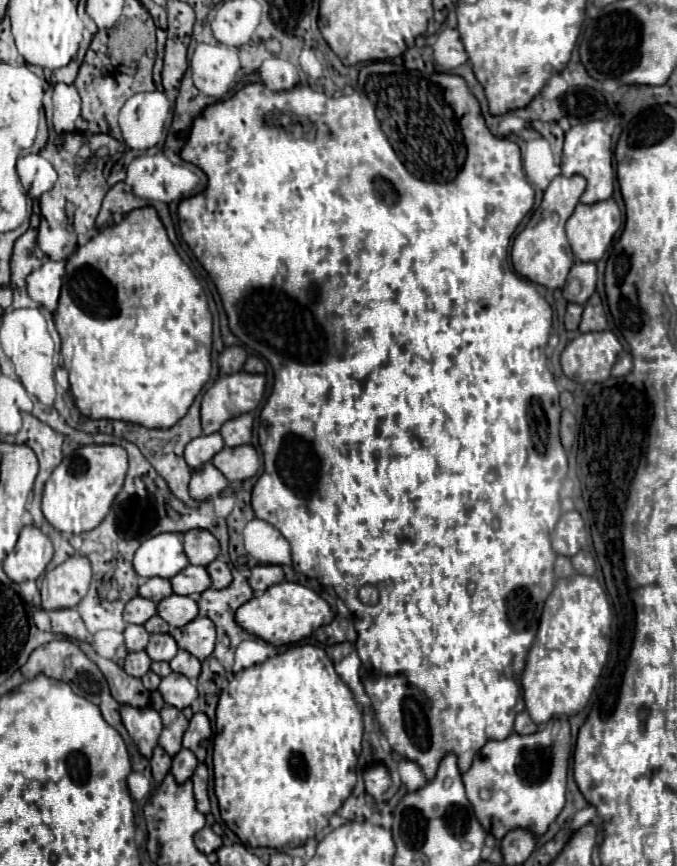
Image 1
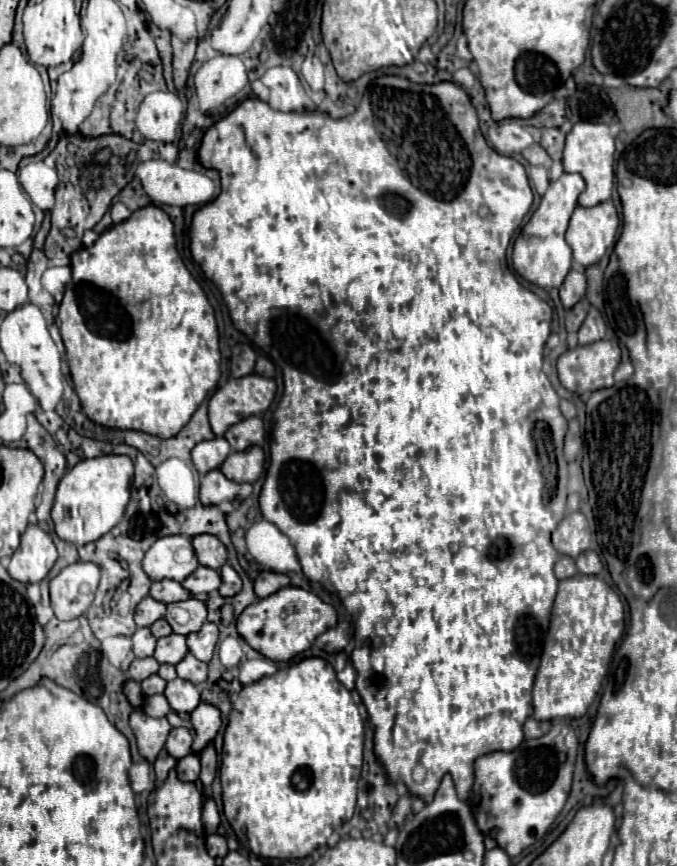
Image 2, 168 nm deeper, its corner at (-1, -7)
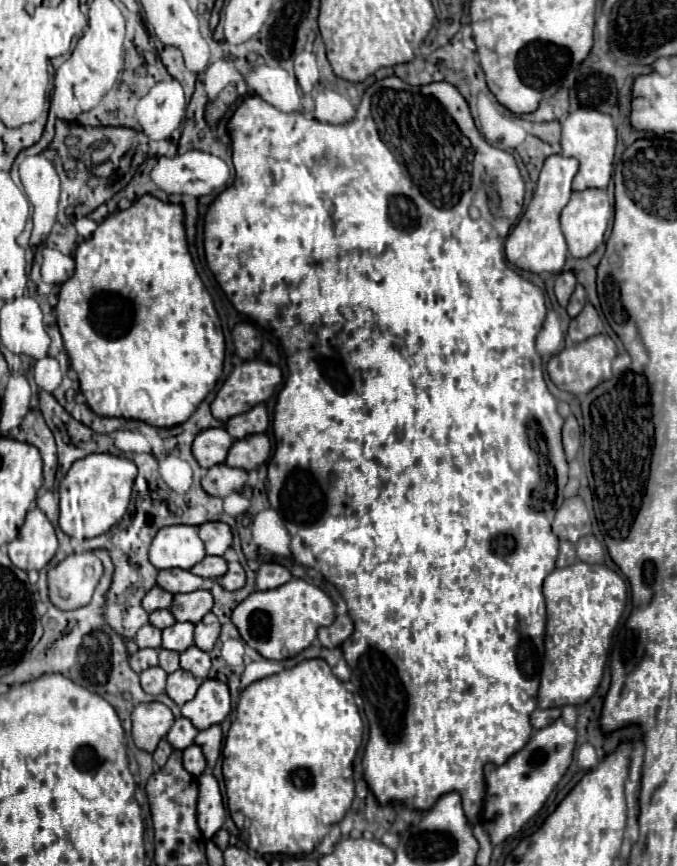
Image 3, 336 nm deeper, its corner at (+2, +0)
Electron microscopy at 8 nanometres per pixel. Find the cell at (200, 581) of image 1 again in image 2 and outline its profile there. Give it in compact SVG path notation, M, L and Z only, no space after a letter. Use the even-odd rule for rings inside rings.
M198 566L184 582L182 586L186 590L192 592L192 596L202 594L202 592L214 592L220 586L220 572L214 568L206 568L206 566Z

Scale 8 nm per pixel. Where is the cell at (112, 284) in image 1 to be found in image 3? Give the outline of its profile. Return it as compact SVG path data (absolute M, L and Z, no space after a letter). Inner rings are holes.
M143 195L139 197L129 209L117 211L109 215L105 221L101 221L95 229L95 233L87 239L81 241L75 249L75 273L69 281L61 285L59 291L59 303L55 307L57 311L57 323L63 335L63 343L71 361L71 367L75 369L79 377L79 387L81 393L87 399L87 405L91 411L103 417L123 417L123 419L139 419L145 421L153 427L173 427L197 409L197 405L207 397L207 393L215 387L221 371L223 371L223 357L225 357L225 339L221 331L221 323L217 317L217 311L213 307L213 299L207 293L205 285L201 283L195 265L191 261L191 255L187 251L187 241L185 241L185 227L183 227L183 207L181 205L171 205L163 203L153 195Z

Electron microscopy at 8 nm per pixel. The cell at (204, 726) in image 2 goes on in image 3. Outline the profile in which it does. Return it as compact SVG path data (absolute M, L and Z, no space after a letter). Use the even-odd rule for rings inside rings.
M205 679L195 699L187 701L181 707L183 717L187 717L199 731L221 723L229 711L231 711L229 689L225 683L215 679Z

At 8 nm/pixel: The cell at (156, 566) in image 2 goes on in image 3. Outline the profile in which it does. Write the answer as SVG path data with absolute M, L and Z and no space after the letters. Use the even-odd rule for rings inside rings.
M173 525L157 531L151 547L149 561L155 569L191 569L205 557L203 541L199 539L197 527Z

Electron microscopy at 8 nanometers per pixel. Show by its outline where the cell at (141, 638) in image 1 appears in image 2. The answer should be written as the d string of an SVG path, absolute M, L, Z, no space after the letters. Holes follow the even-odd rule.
M138 628L138 632L134 632L132 636L132 642L134 642L134 654L138 658L146 658L154 654L158 640L152 636L150 628Z

